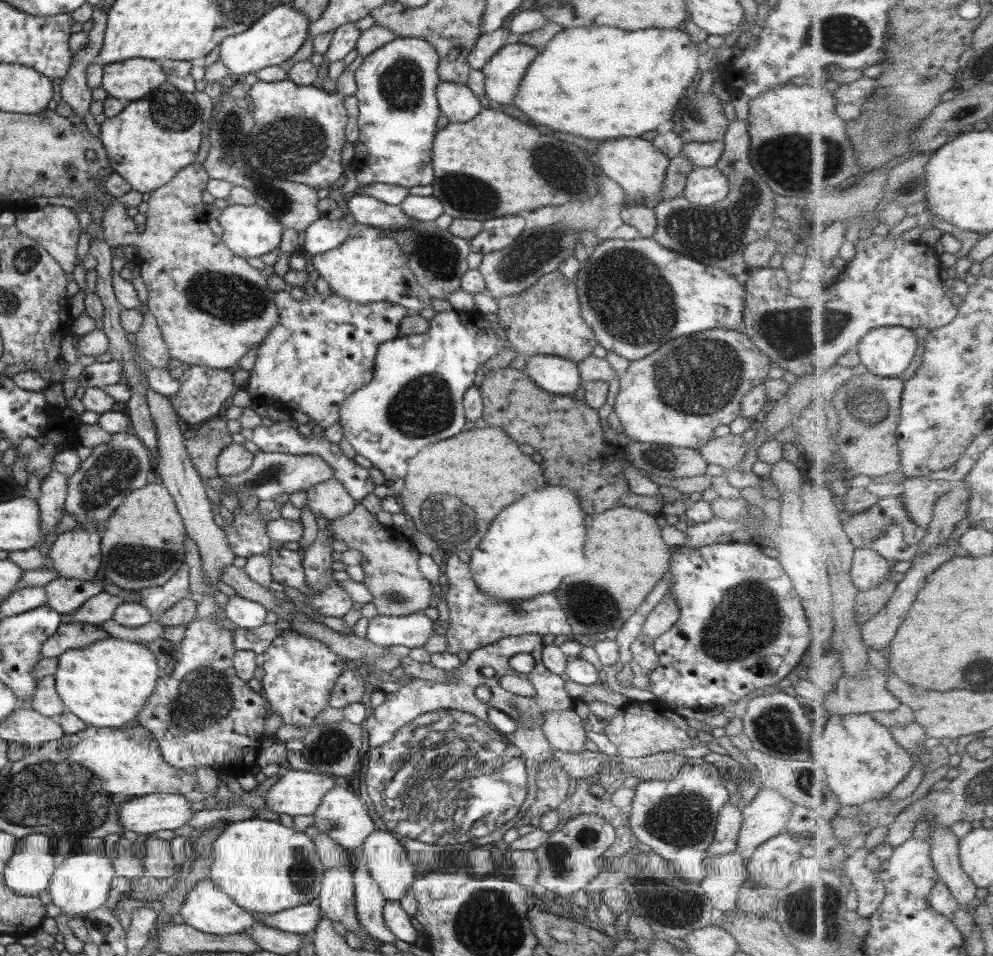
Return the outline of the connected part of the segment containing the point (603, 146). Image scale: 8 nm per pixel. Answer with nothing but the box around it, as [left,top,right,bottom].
[593,137,668,206]

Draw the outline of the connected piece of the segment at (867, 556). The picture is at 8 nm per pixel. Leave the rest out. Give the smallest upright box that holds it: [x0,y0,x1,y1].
[851,549,893,591]

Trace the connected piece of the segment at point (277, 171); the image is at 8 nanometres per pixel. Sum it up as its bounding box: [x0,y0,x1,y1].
[244,56,362,192]

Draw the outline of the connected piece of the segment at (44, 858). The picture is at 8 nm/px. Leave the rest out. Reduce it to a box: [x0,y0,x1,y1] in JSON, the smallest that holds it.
[2,836,55,896]

